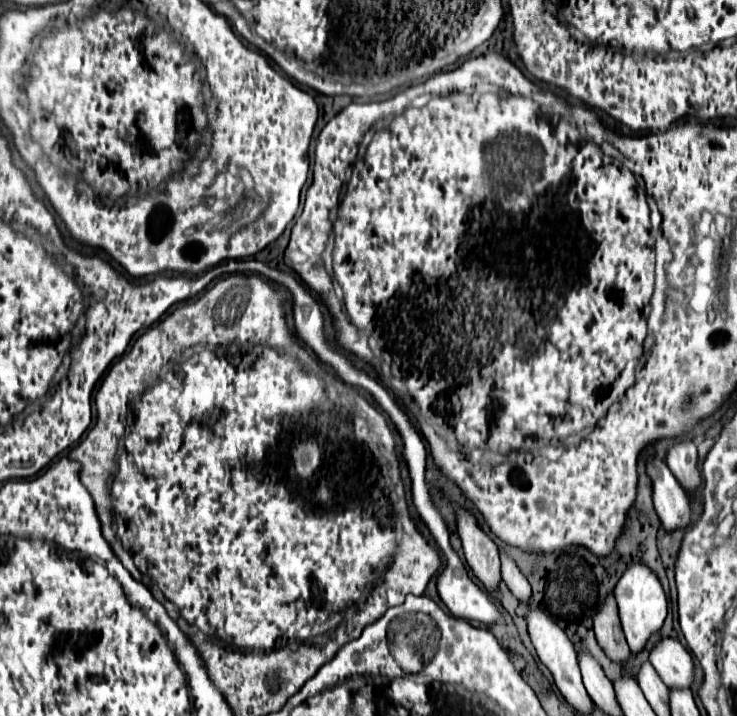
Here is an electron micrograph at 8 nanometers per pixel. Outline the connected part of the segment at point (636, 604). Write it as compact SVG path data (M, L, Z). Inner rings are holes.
M632 563L620 577L618 585L614 587L614 597L618 603L618 611L620 611L620 621L622 621L622 629L626 635L626 641L630 645L630 649L634 653L642 651L648 637L656 631L660 631L664 619L666 619L666 611L668 611L668 601L664 595L664 589L656 577L656 573L646 565L646 563Z

